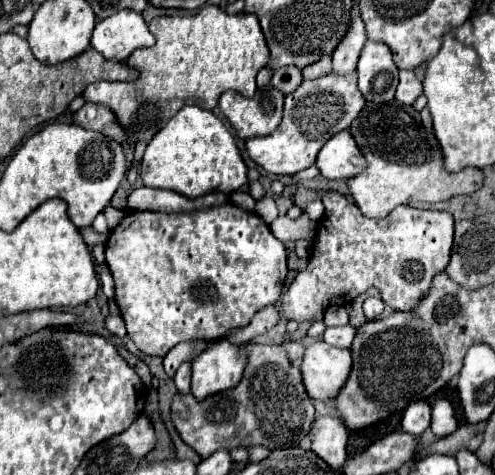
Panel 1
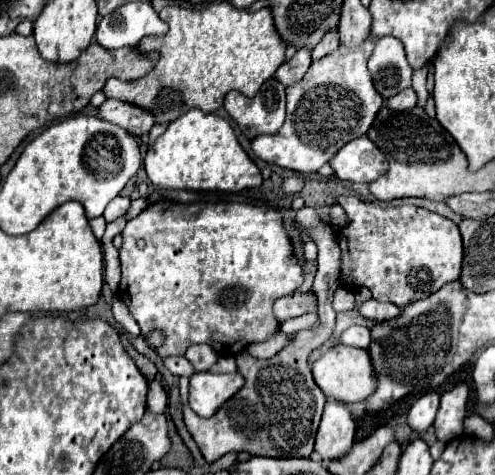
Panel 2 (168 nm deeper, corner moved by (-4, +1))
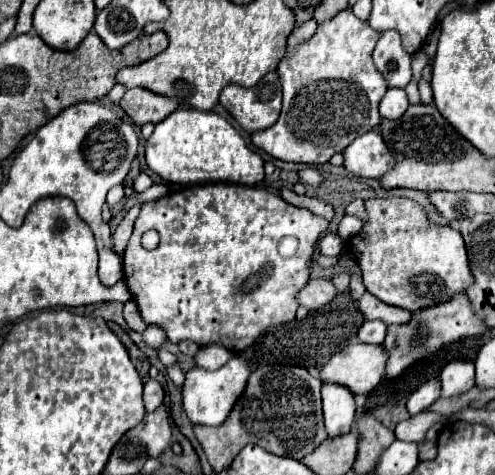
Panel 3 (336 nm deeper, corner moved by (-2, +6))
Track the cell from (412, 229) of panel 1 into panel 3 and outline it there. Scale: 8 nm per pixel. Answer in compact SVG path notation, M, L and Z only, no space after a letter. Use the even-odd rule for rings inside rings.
M372 198L364 200L364 206L366 220L362 220L362 230L348 240L346 248L356 258L362 270L364 286L372 296L390 306L400 306L412 312L418 308L440 304L454 294L464 292L472 284L466 246L458 230L452 230L450 226L432 224L426 210L410 198Z

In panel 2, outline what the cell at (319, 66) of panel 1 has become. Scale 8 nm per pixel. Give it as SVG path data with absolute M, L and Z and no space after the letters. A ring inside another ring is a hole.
M332 29L328 31L328 35L322 37L322 41L314 47L312 51L312 59L320 59L322 55L328 55L330 51L334 51L334 47L338 47L340 41L338 41L338 29Z

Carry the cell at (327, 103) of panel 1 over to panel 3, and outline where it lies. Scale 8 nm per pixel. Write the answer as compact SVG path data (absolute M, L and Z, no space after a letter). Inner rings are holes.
M352 8L336 14L328 22L320 24L316 34L302 46L298 46L290 56L286 56L278 64L278 74L284 90L284 104L278 122L266 130L252 134L252 144L272 158L284 162L298 162L320 166L326 164L336 152L344 152L344 148L358 136L370 132L374 126L380 124L378 102L386 94L388 86L380 72L372 62L372 50L380 38L380 32L368 26L368 22L356 18Z

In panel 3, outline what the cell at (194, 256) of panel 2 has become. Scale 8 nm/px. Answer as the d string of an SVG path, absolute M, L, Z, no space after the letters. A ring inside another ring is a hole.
M204 184L192 190L182 190L182 192L172 192L168 196L162 196L160 200L154 202L146 202L140 210L140 216L136 218L134 224L134 234L124 250L124 282L132 294L132 298L138 304L138 312L142 316L144 322L148 324L158 324L166 330L166 336L172 344L180 344L182 340L190 340L196 342L198 346L208 346L208 344L222 344L226 346L230 352L242 352L248 346L252 346L254 338L264 334L264 330L272 328L272 326L280 326L286 324L290 320L294 320L296 310L298 310L298 302L294 300L294 294L300 292L300 288L310 280L310 268L308 262L312 258L314 252L314 244L318 242L320 234L324 234L328 228L328 222L316 214L312 214L306 208L298 208L292 204L286 204L278 194L268 192L266 188L260 186L236 186L236 184ZM146 230L156 230L160 234L160 244L156 250L144 250L140 244L140 238Z

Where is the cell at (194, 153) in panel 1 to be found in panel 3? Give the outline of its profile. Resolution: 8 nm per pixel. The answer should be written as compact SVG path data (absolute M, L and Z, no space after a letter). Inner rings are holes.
M194 108L176 110L168 118L156 124L152 136L146 140L146 164L148 168L172 184L208 184L208 182L232 182L254 186L264 178L264 162L252 152L234 126L216 112L200 112Z

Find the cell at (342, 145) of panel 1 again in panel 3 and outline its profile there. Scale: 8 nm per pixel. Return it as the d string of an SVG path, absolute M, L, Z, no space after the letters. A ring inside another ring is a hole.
M368 132L356 138L344 152L344 168L354 176L382 178L392 166L394 158L378 132Z

